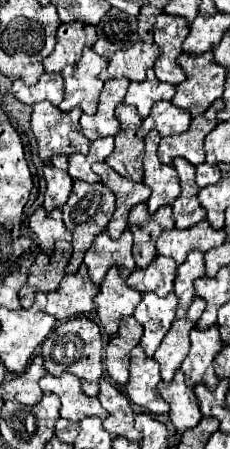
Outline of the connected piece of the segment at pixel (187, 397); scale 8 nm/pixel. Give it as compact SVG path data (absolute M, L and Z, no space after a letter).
M180 368L176 370L170 382L162 380L158 384L158 390L160 390L160 396L170 404L170 420L178 432L194 428L200 422L202 412L200 412L194 388L186 384Z

